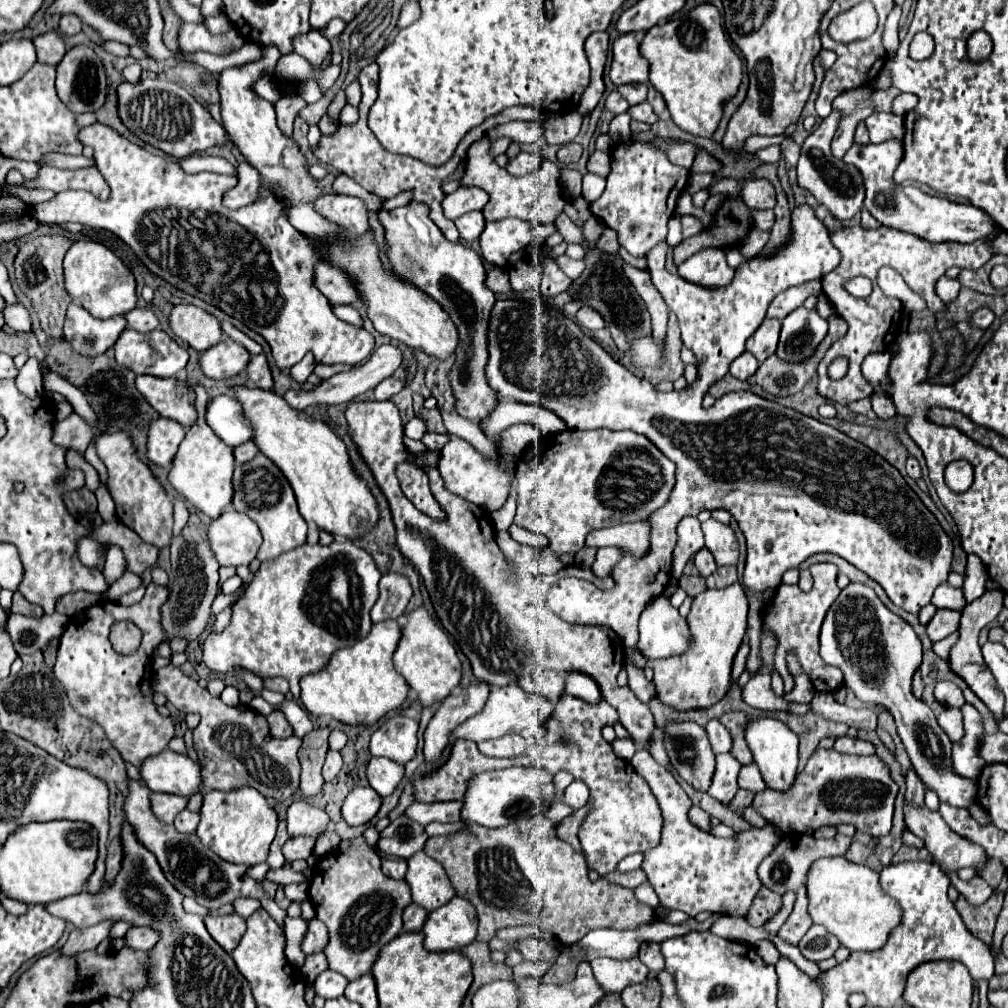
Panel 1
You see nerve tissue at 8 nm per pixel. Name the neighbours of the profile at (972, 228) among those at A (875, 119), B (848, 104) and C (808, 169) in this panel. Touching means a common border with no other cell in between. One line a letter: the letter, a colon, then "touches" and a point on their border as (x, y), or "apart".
A: touches (886, 140)
B: touches (847, 151)
C: touches (852, 166)

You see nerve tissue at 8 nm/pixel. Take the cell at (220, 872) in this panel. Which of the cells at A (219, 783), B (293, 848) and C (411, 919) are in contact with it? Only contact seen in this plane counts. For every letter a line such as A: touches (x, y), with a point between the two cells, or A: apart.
A: apart
B: apart
C: apart

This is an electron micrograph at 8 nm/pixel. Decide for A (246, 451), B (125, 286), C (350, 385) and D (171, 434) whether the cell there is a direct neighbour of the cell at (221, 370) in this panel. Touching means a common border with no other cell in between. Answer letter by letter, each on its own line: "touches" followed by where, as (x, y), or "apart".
A: apart
B: apart
C: apart
D: apart

